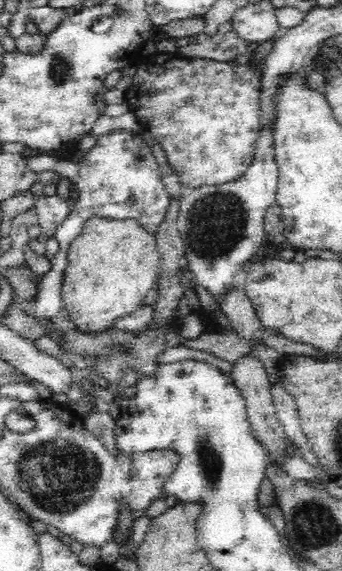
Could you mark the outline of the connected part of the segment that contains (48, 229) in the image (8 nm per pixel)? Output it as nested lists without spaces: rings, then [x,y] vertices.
[[[41,195],[36,198],[36,213],[38,214],[37,223],[41,227],[41,233],[50,238],[55,235],[58,226],[71,213],[71,207],[66,201],[60,199],[58,195],[47,197]]]

